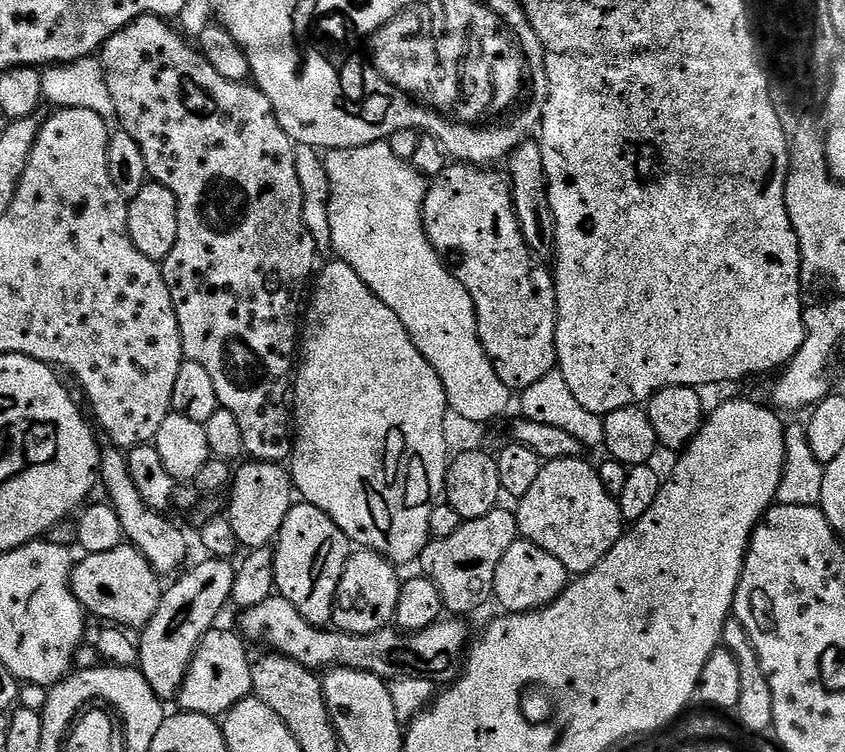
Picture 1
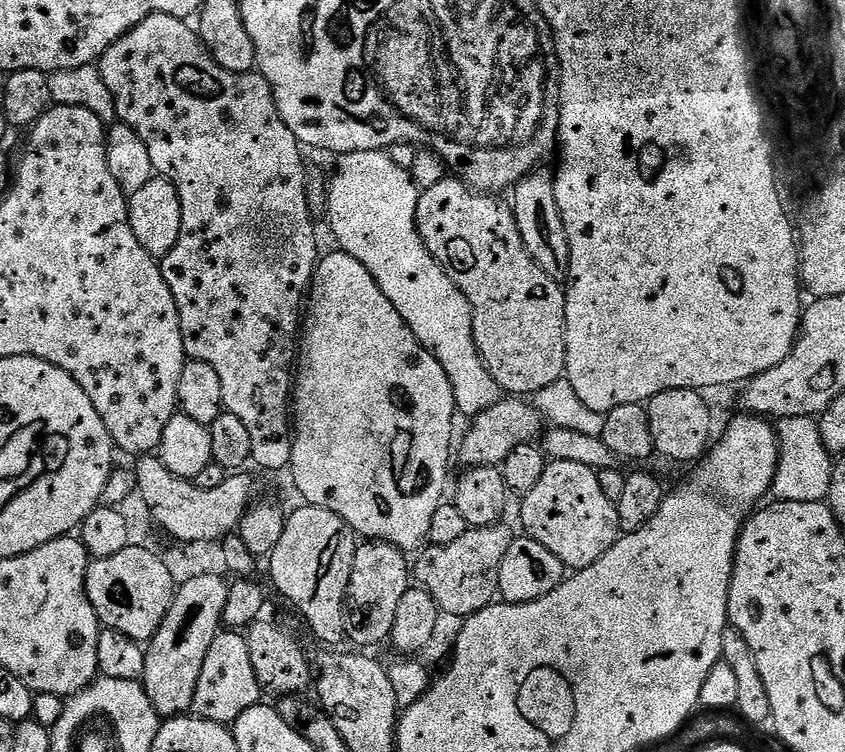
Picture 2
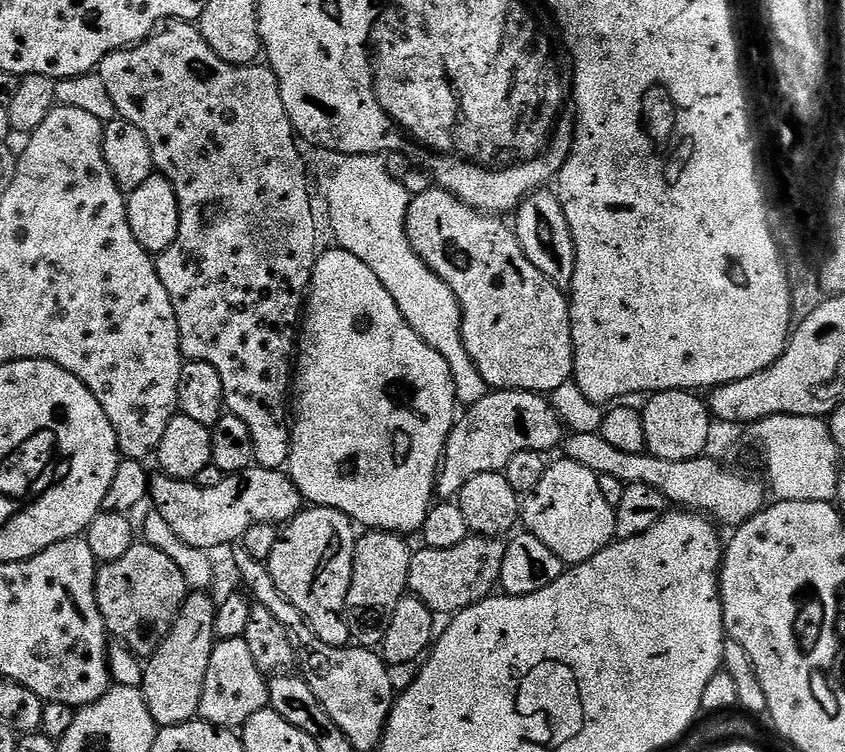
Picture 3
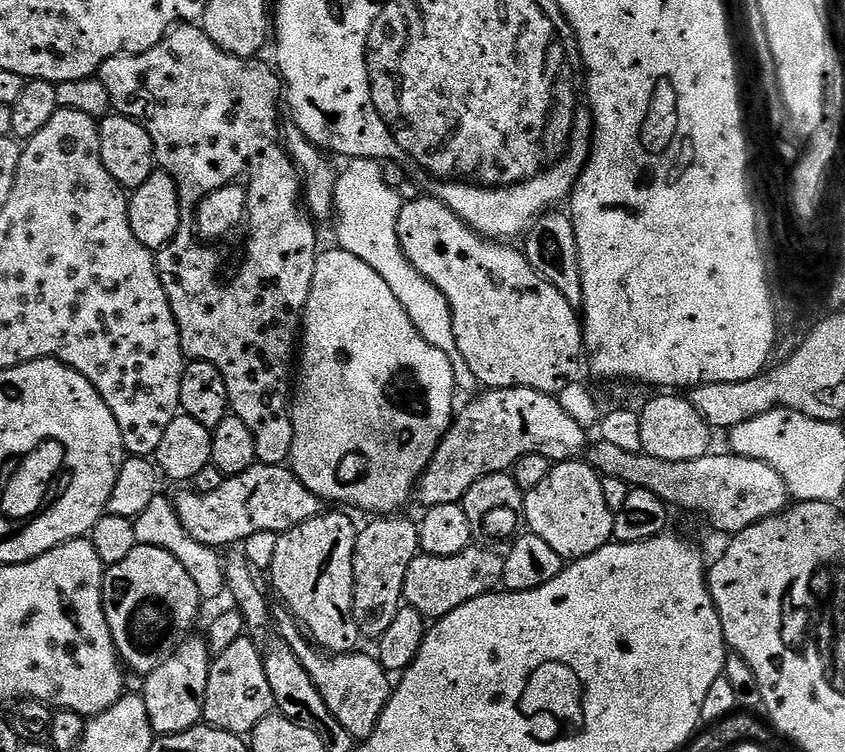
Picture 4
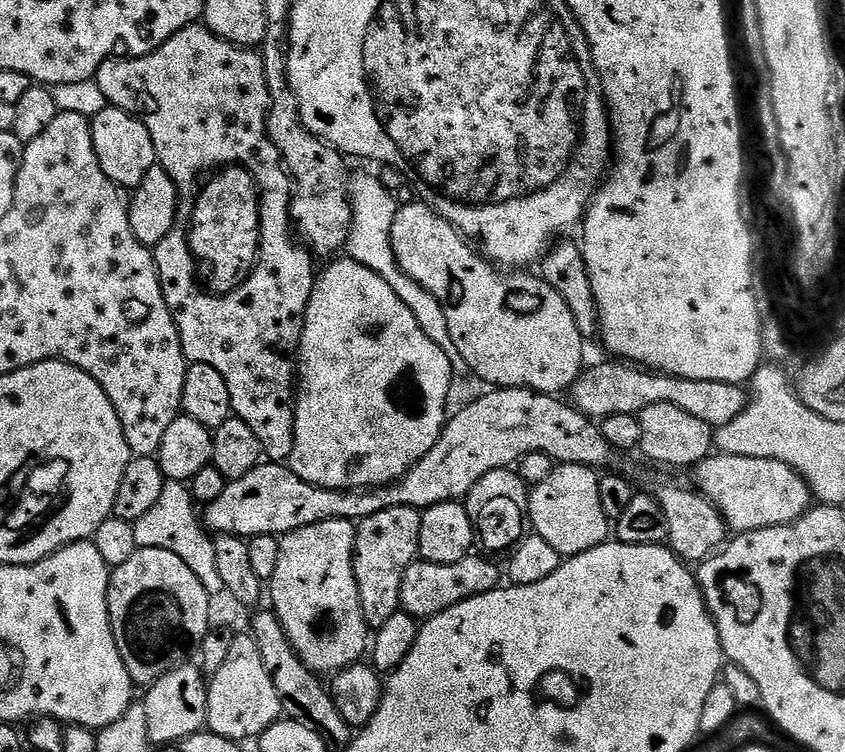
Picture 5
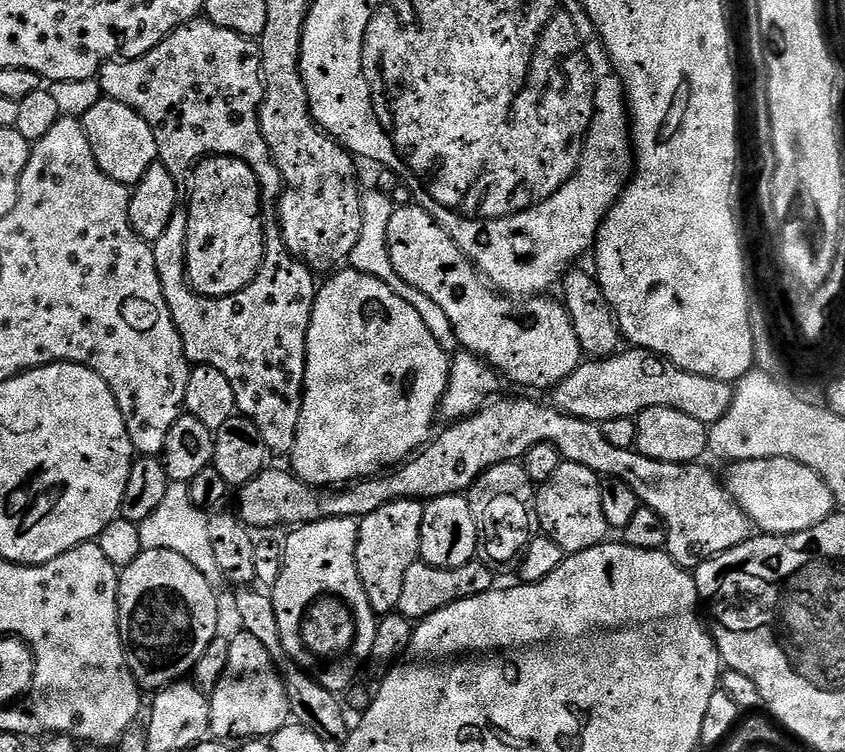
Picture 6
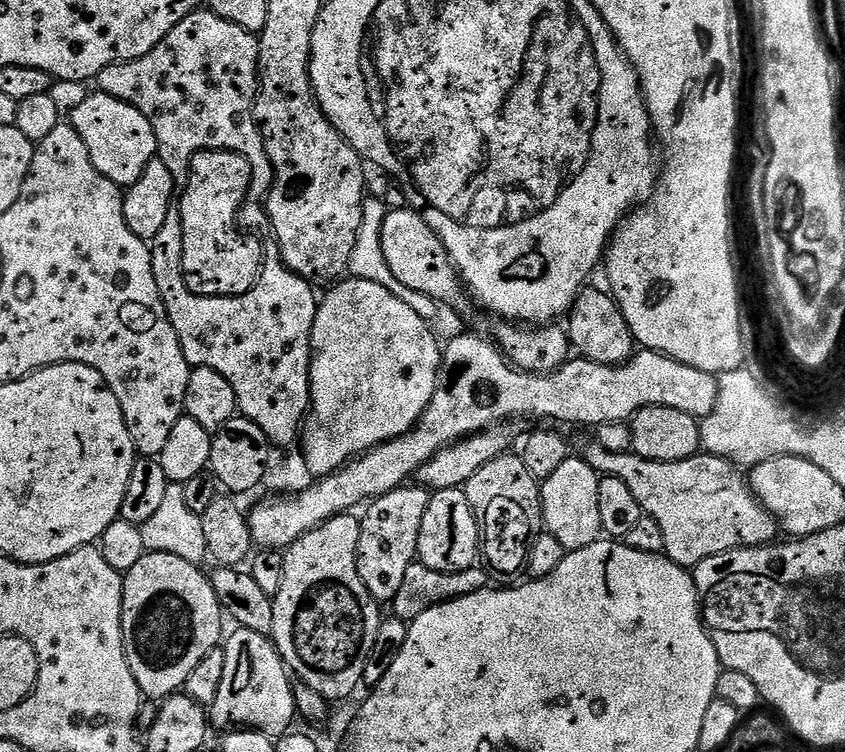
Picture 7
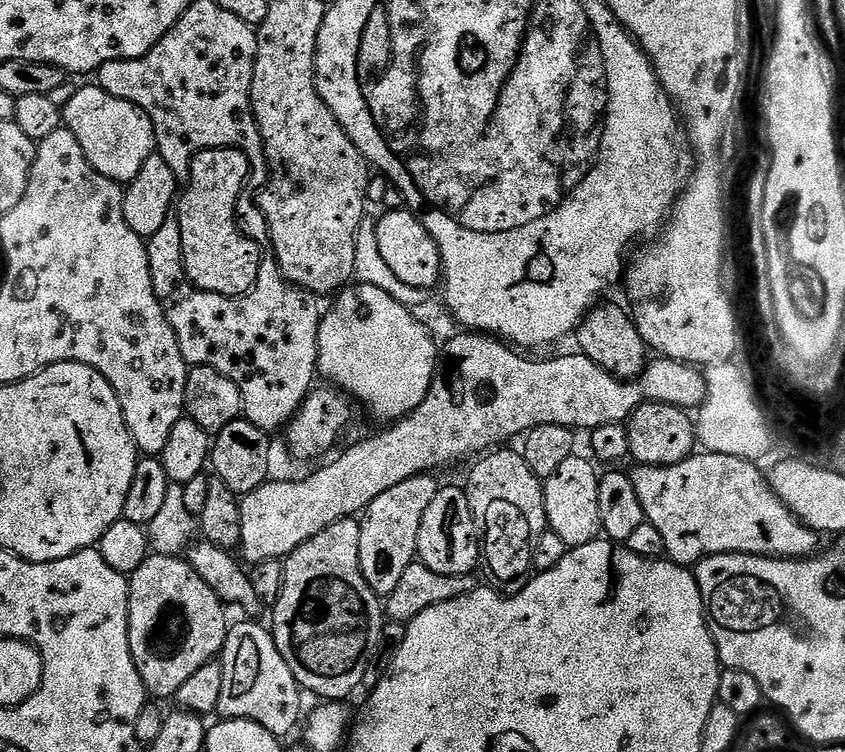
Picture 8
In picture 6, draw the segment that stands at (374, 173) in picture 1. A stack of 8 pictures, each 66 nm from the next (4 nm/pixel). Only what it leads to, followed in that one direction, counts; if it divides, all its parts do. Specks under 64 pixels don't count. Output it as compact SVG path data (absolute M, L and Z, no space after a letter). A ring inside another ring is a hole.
M365 191L361 195L360 205L362 206L362 230L360 231L360 240L354 246L350 257L351 267L355 271L364 272L368 276L386 282L386 286L390 286L390 290L394 290L394 294L398 294L398 298L410 302L410 306L414 306L414 310L418 310L418 314L422 314L422 322L426 322L430 334L434 334L434 338L440 343L444 352L455 354L461 351L460 343L456 341L456 335L450 326L450 318L446 318L442 306L438 306L438 302L430 302L430 298L426 298L426 294L422 294L414 286L407 284L394 270L394 262L390 262L388 227L394 211L391 195L387 191Z

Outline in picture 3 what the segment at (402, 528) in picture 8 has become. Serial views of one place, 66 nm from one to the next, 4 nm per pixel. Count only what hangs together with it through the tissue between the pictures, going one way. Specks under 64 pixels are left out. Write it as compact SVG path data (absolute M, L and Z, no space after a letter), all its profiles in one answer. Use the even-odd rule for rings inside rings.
M368 530L356 541L352 581L346 598L344 616L348 619L349 637L359 647L375 649L383 645L394 606L408 592L408 571L413 549L403 535L395 532Z

